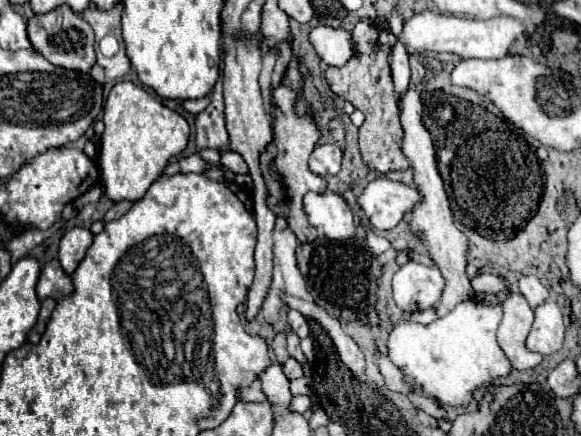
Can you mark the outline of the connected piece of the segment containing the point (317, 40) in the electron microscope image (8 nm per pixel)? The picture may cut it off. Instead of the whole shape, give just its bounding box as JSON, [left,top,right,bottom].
[308,25,356,67]

